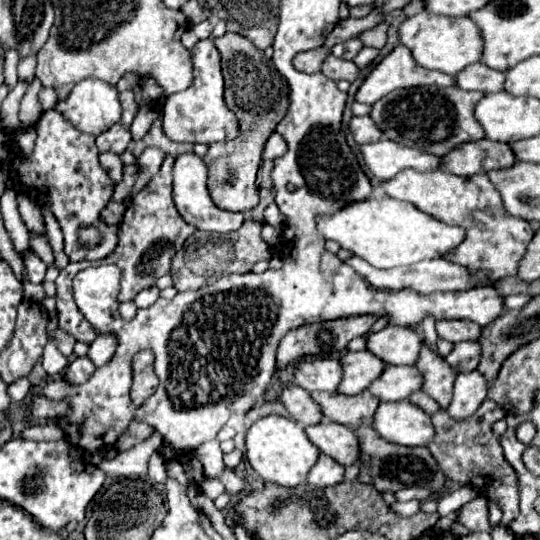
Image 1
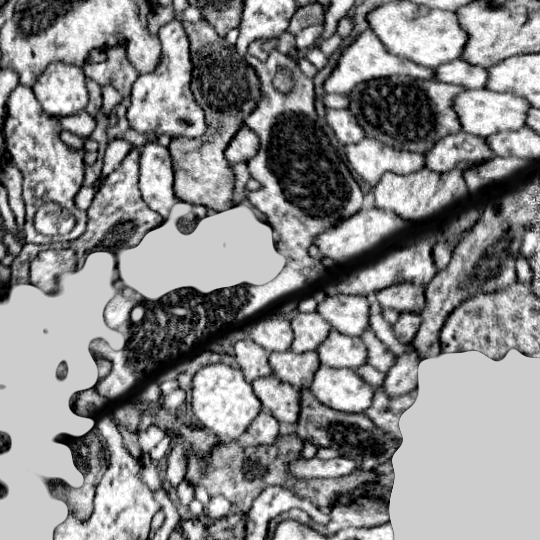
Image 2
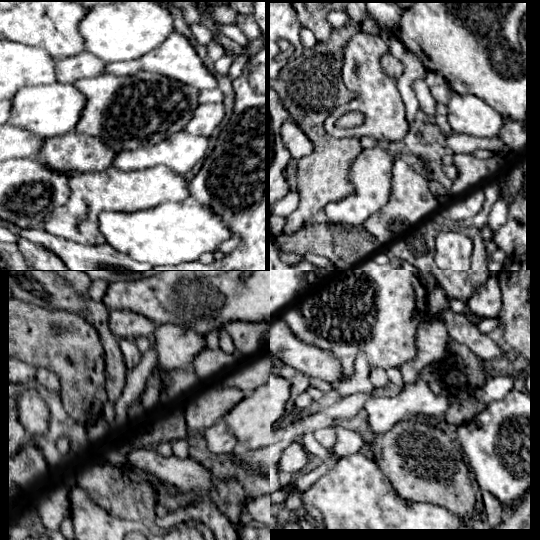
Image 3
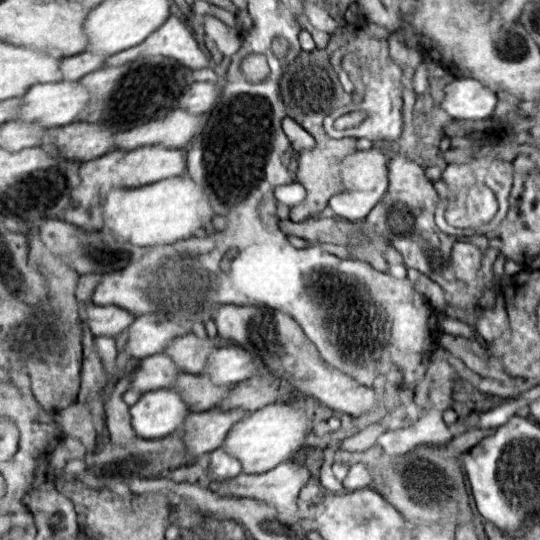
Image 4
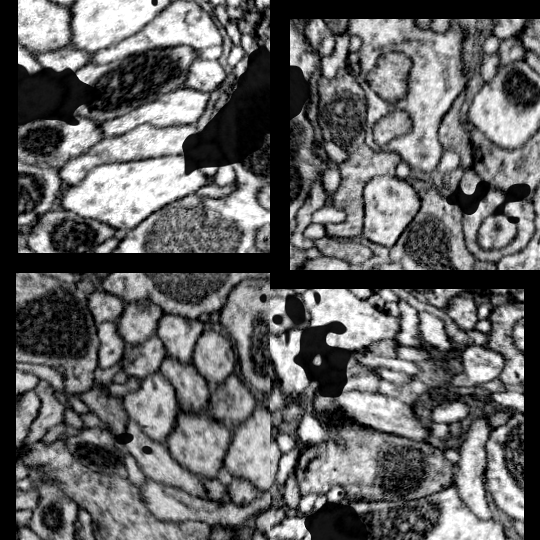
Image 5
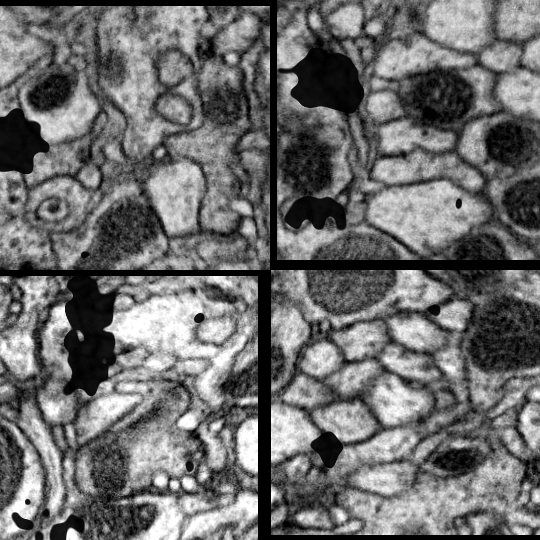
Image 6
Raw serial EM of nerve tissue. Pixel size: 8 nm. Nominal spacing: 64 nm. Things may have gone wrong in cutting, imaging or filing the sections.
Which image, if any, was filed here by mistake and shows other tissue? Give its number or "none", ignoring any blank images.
none

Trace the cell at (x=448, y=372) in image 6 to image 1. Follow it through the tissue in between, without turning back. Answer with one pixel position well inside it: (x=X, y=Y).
(x=465, y=355)

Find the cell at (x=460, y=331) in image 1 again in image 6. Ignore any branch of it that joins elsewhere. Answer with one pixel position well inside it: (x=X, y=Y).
(x=451, y=317)

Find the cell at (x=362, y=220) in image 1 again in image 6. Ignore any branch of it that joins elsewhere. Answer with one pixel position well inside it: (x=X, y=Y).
(x=426, y=217)

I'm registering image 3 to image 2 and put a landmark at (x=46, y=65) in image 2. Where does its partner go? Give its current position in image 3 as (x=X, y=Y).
(x=490, y=97)

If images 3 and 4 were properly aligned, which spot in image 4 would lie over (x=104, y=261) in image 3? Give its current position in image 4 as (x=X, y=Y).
(x=107, y=249)

